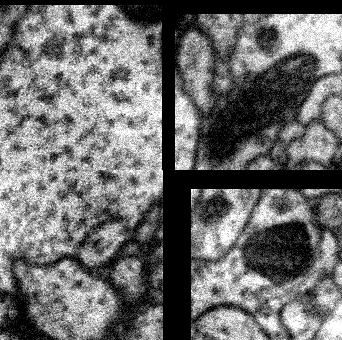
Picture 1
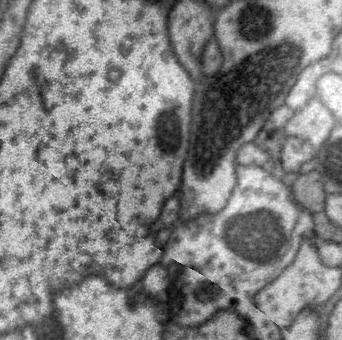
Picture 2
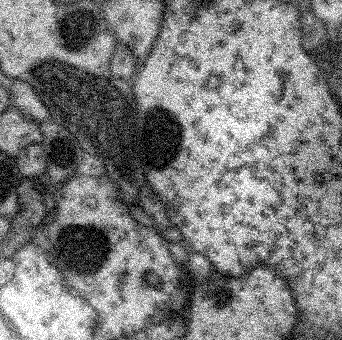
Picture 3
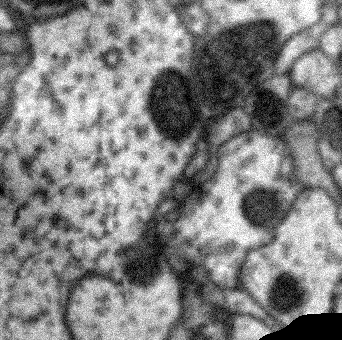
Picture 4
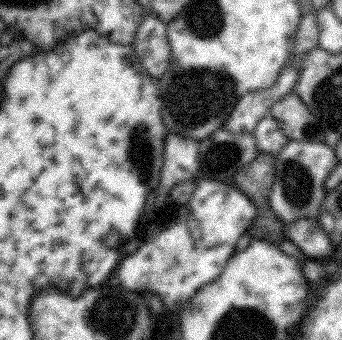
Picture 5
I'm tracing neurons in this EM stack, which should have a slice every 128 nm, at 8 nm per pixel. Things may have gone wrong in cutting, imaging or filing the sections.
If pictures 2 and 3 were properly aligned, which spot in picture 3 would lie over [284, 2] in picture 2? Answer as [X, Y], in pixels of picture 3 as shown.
[36, 19]

